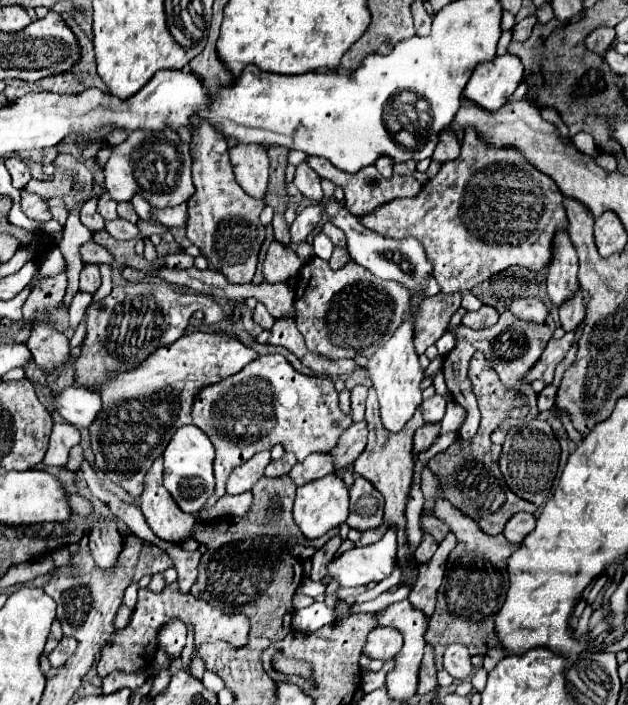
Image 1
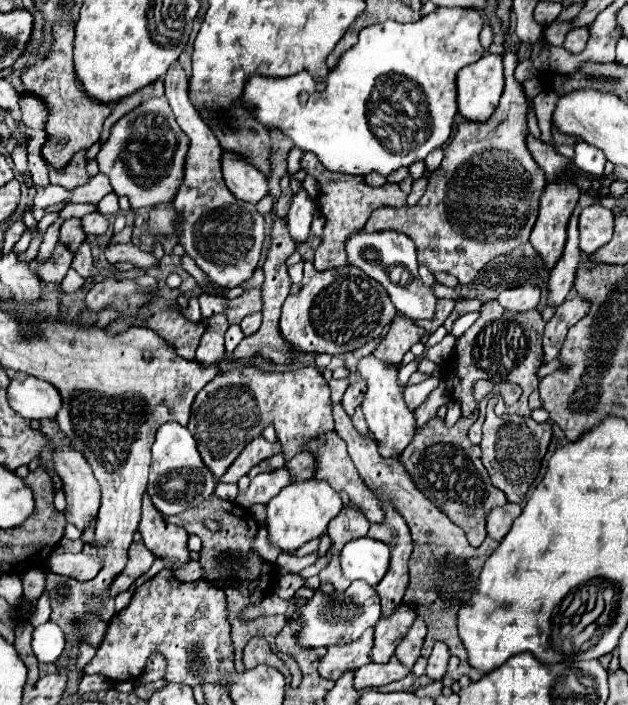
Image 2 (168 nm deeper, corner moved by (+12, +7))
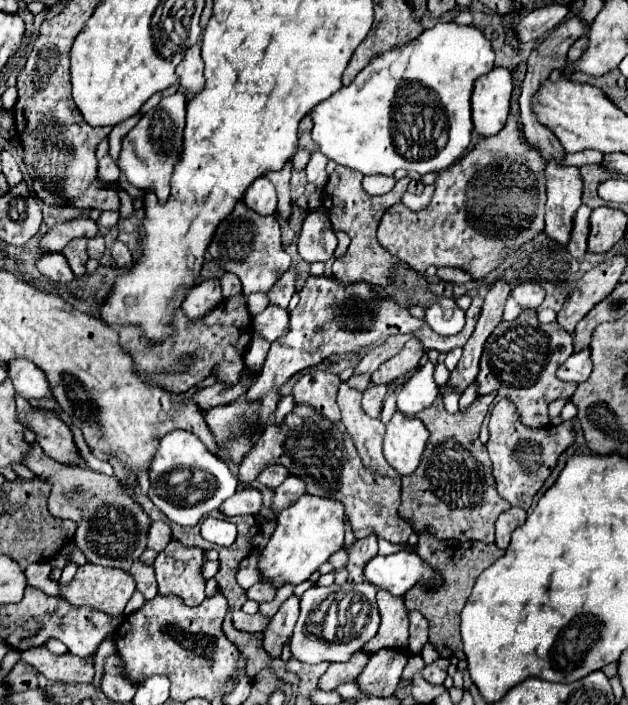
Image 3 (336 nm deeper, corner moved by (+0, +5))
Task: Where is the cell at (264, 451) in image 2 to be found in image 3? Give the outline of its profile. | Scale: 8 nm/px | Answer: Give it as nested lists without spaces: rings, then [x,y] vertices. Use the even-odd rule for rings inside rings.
[[[310,404],[294,406],[280,424],[270,422],[252,450],[244,456],[240,464],[240,480],[254,480],[266,466],[272,464],[282,464],[290,474],[302,478],[306,482],[306,494],[342,502],[352,530],[370,526],[388,542],[408,542],[412,528],[396,516],[400,506],[400,480],[368,470],[342,422],[332,422],[320,416]],[[304,420],[314,420],[314,426],[306,426]]]

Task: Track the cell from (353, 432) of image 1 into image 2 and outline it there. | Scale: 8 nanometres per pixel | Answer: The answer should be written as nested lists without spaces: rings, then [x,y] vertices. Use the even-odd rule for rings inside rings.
[[[300,452],[296,454],[290,462],[286,462],[286,466],[292,470],[292,480],[308,480],[314,476],[316,472],[316,464],[318,464],[318,458],[314,452]]]

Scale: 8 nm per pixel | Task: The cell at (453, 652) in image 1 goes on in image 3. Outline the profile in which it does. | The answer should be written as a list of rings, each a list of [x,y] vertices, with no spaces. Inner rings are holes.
[[[438,658],[434,664],[428,664],[422,670],[422,678],[430,684],[442,684],[446,678],[446,668],[448,668],[450,660],[448,658]]]

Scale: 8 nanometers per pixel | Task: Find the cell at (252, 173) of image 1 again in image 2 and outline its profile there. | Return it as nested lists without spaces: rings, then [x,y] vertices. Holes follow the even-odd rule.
[[[224,152],[222,156],[222,174],[228,190],[246,202],[258,202],[262,196],[268,194],[268,180],[266,176],[256,170],[250,162],[236,154]]]

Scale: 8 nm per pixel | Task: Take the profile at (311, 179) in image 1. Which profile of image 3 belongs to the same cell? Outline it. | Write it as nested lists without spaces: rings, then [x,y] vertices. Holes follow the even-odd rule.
[[[318,208],[308,212],[302,232],[298,236],[298,254],[308,264],[312,262],[326,262],[332,258],[336,250],[336,234],[328,224],[328,212]]]

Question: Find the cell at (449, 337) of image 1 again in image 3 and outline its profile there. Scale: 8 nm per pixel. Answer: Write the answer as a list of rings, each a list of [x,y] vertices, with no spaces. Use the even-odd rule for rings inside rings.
[[[510,296],[507,299],[503,312],[503,320],[512,321],[516,319],[522,312],[522,307],[517,304],[514,299]]]

